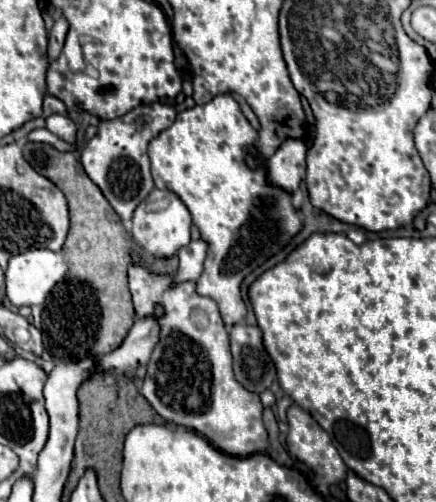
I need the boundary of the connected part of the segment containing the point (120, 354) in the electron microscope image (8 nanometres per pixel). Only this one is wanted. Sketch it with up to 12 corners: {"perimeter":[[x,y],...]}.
{"perimeter":[[160,316],[136,318],[122,346],[100,356],[100,368],[126,372],[150,360]]}

